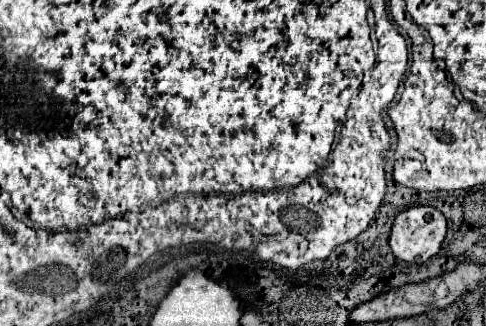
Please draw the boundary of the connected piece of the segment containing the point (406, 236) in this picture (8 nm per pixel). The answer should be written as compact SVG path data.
M410 207L392 225L392 253L406 263L426 263L442 249L446 231L446 217L438 209Z

